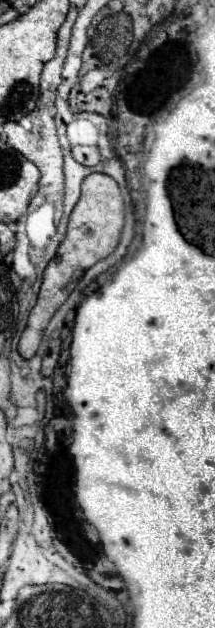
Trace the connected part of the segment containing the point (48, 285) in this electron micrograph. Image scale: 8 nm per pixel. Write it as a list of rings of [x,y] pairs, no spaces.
[[[91,173],[81,185],[81,199],[69,217],[67,235],[57,249],[57,255],[61,255],[61,257],[55,257],[43,273],[43,285],[39,291],[37,305],[31,309],[27,329],[23,331],[21,341],[19,341],[19,353],[23,359],[31,359],[37,353],[41,335],[43,335],[47,323],[51,321],[55,311],[63,305],[63,301],[69,297],[69,293],[77,287],[85,269],[93,267],[97,261],[101,261],[113,253],[113,249],[119,243],[123,223],[125,223],[125,207],[123,207],[119,185],[109,175]]]

